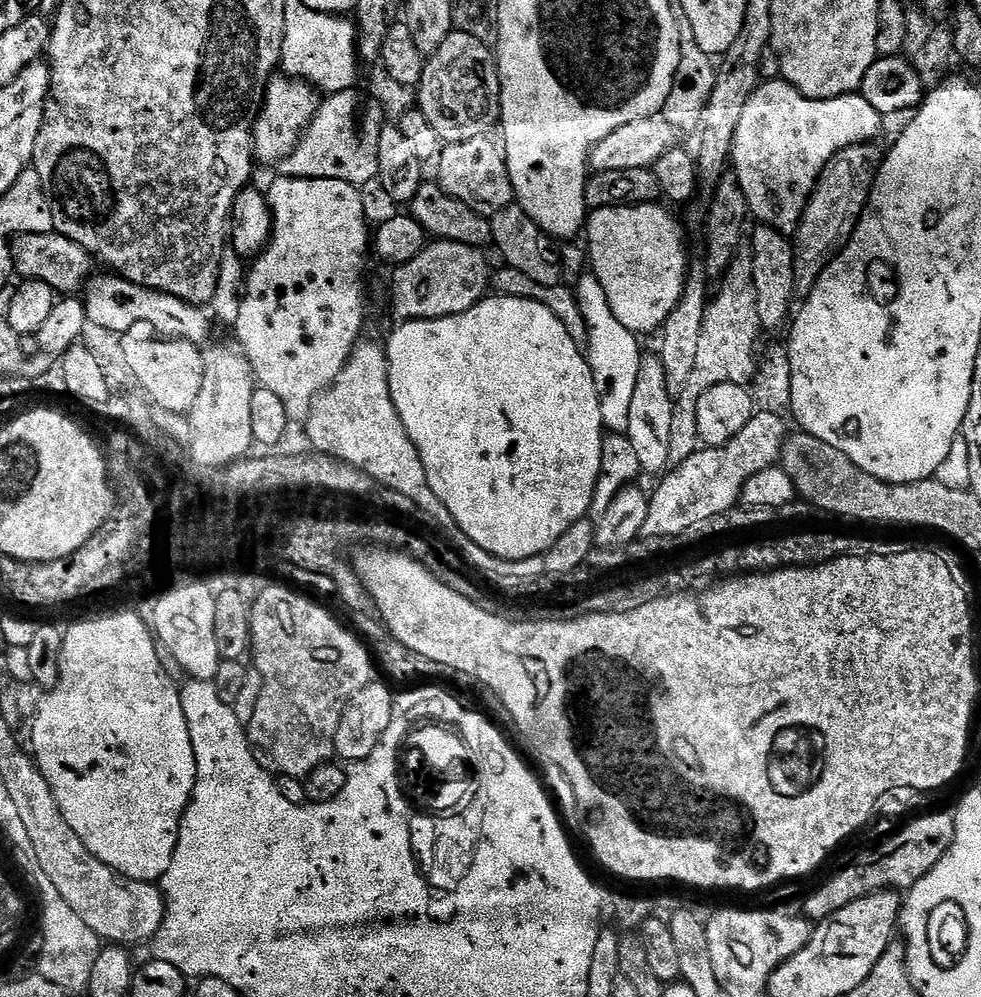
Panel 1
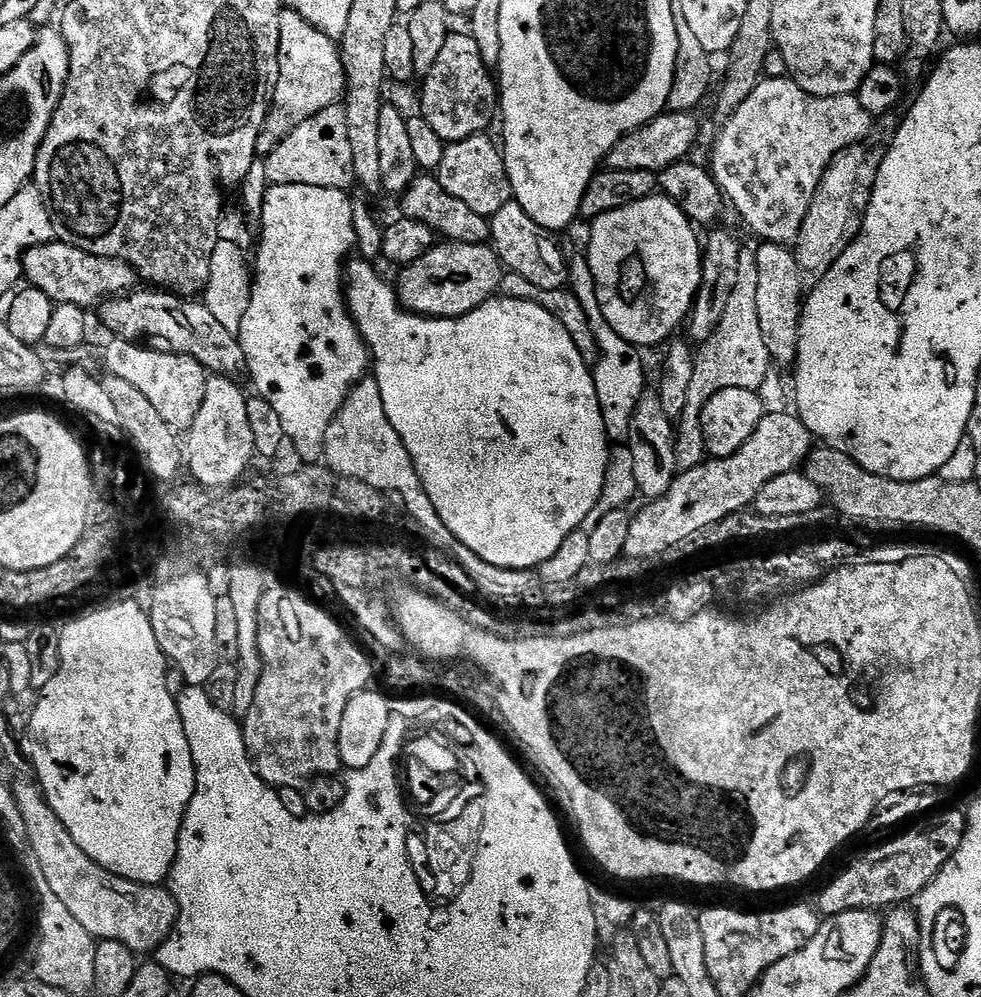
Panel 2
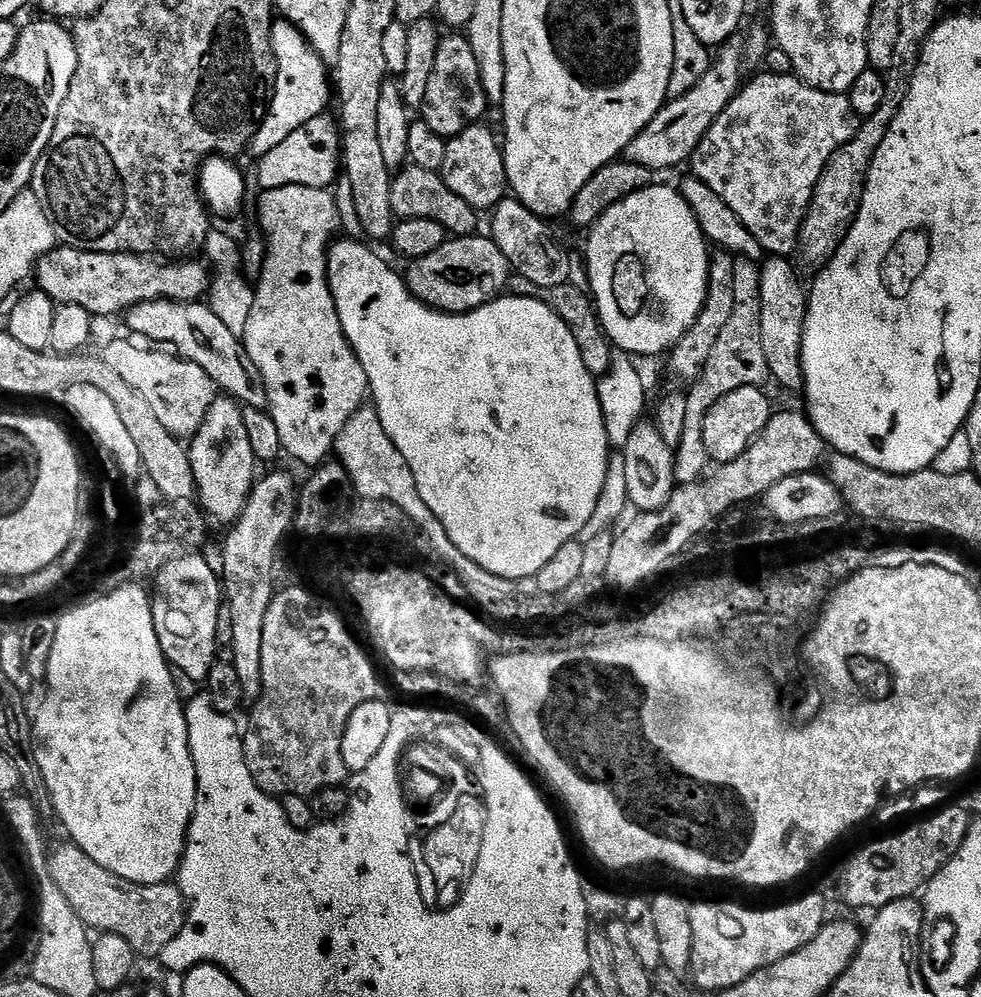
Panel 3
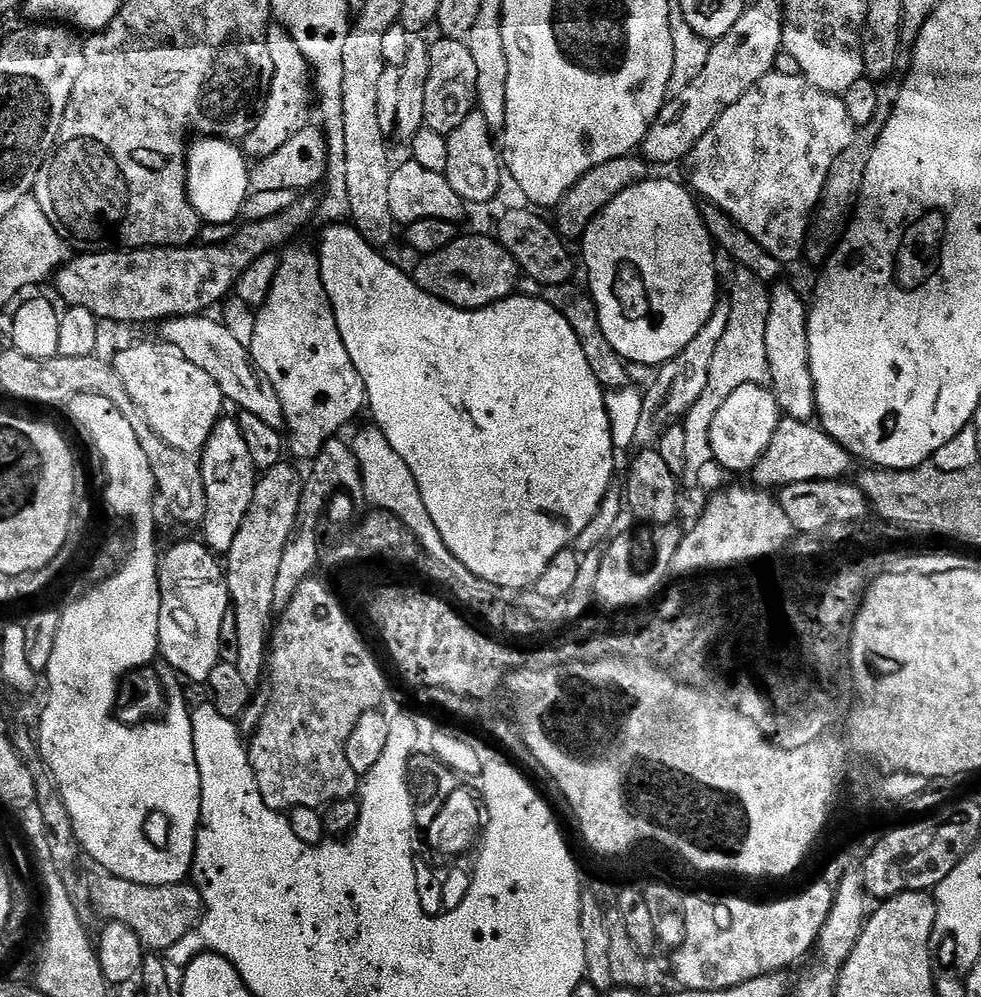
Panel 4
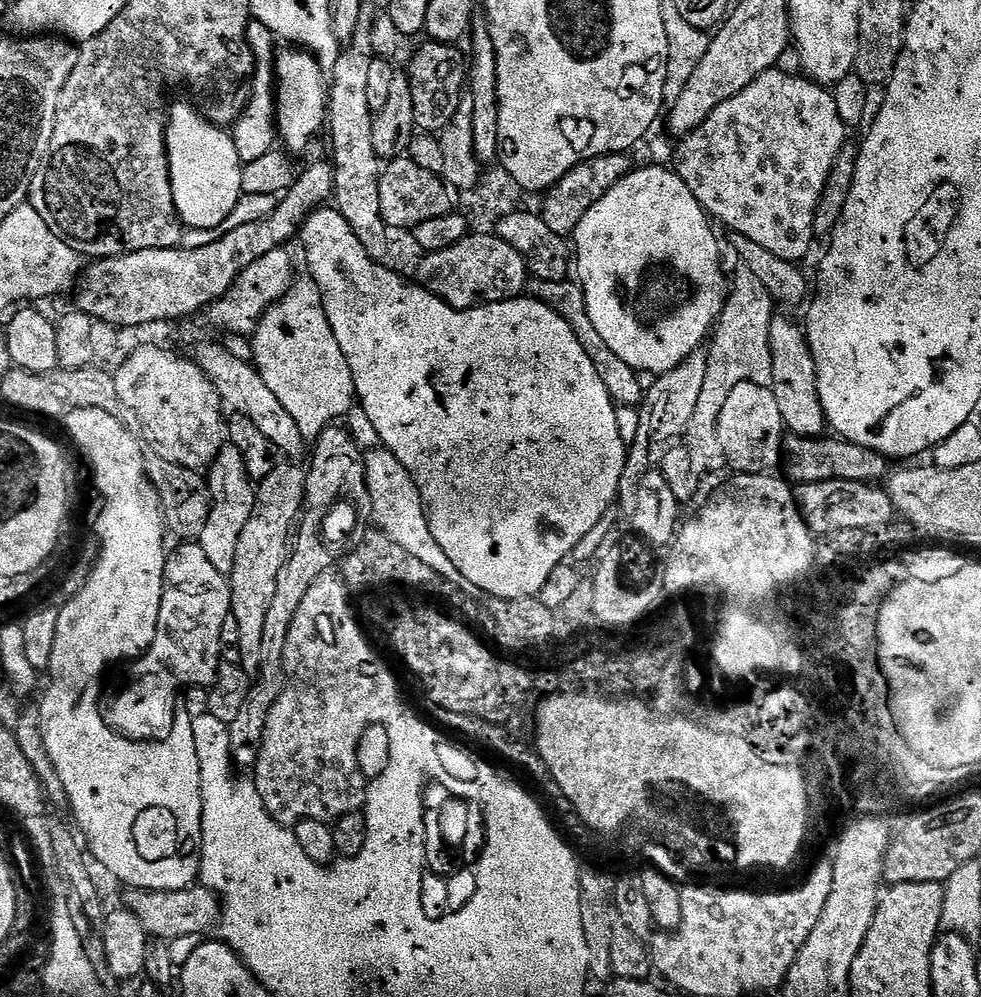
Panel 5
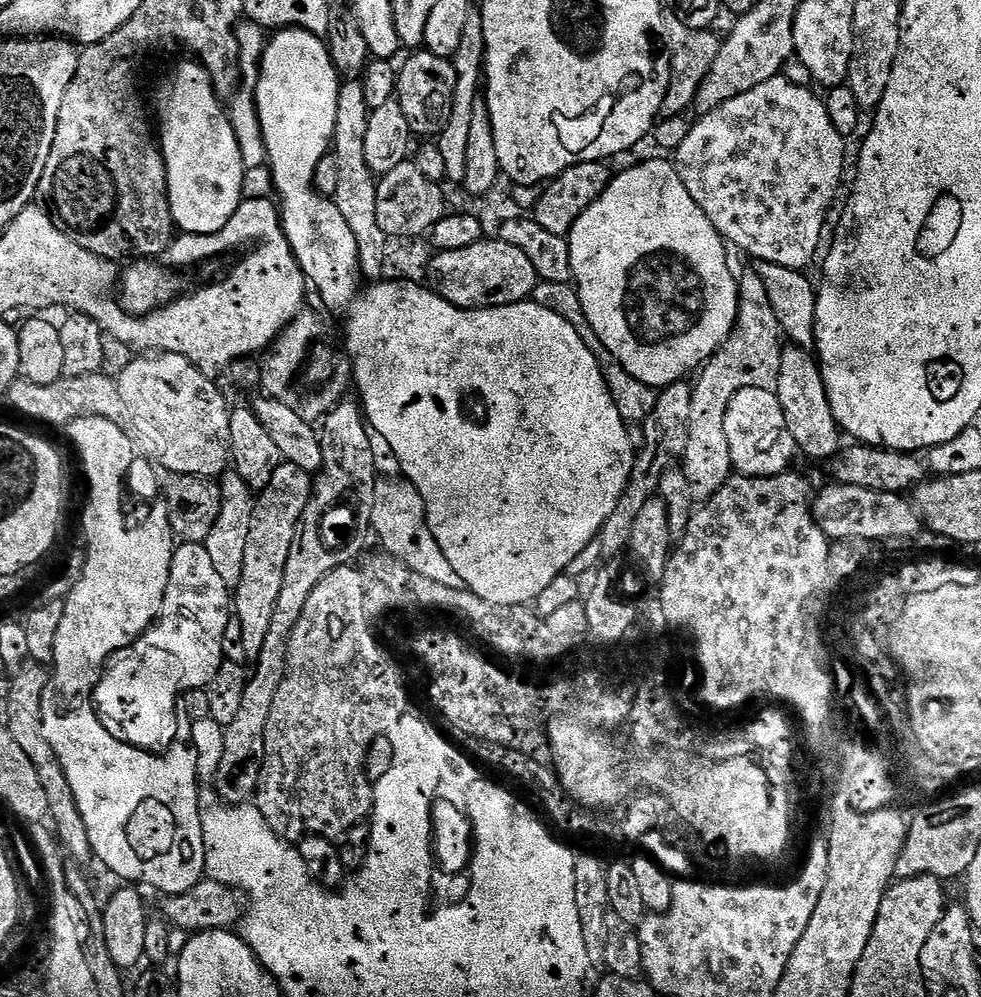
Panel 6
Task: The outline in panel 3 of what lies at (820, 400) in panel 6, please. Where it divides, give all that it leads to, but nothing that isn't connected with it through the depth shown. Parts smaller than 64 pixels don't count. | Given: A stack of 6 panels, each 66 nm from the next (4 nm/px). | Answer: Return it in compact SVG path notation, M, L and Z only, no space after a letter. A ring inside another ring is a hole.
M772 256L763 261L760 268L760 325L771 379L799 393L804 387L802 338L808 313L808 292L792 262L783 256Z

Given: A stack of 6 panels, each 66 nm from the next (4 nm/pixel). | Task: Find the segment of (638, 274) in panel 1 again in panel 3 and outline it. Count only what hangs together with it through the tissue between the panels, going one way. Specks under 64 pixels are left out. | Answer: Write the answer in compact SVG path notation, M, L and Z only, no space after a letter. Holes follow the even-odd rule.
M653 182L649 188L638 190L610 206L587 236L590 295L608 339L619 351L636 358L663 357L695 325L706 302L710 244L704 238L698 218L694 218L694 210L690 210L686 198L682 198L675 187Z

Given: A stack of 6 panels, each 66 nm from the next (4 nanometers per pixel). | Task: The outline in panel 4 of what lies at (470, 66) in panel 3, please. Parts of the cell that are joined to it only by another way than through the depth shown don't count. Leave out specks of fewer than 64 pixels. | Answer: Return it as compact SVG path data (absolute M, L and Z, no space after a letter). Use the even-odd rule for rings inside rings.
M440 38L437 41L430 48L430 70L424 95L424 127L447 134L460 126L477 107L478 70L464 40Z

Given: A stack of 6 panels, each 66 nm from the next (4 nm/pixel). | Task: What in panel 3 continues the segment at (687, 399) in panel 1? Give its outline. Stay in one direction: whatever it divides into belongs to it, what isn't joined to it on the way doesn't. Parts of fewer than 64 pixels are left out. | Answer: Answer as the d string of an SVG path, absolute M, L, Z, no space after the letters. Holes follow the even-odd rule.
M737 259L734 281L734 312L715 343L702 374L691 385L692 392L687 393L686 430L679 448L675 449L677 485L699 481L705 475L704 467L709 467L708 451L704 445L706 414L710 414L713 406L726 398L726 394L739 388L760 388L763 380L767 381L770 376L760 325L760 268L751 260Z

